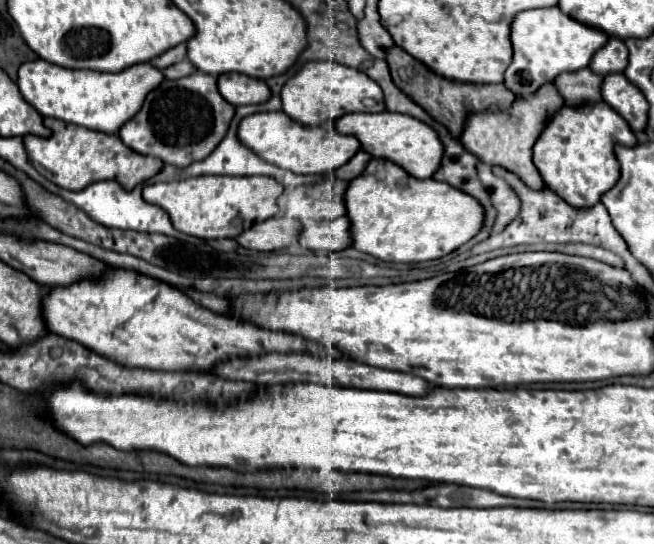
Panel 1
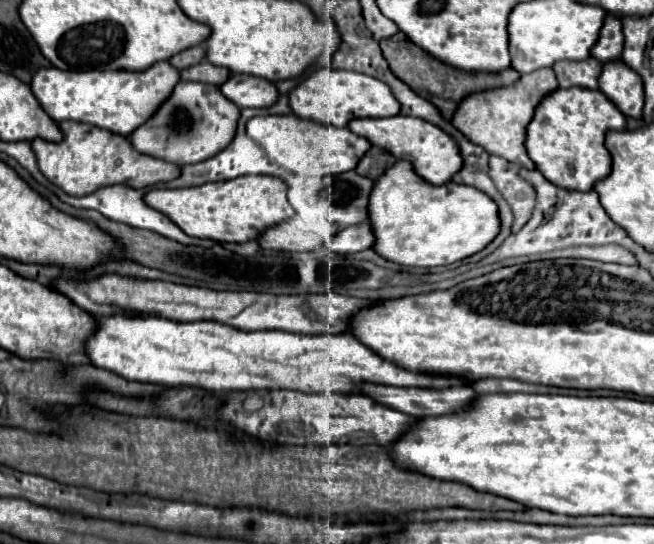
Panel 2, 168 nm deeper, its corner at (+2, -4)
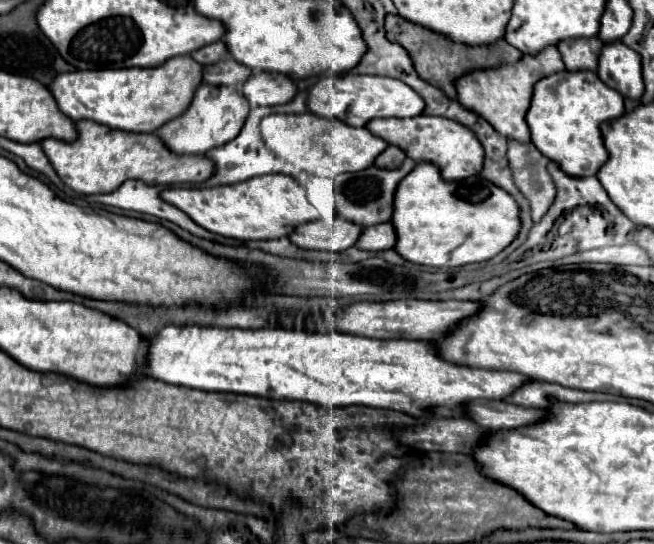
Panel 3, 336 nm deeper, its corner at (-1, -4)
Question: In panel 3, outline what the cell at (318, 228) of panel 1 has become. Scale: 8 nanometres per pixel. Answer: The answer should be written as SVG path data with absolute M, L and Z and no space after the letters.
M380 223L376 227L364 227L354 247L364 251L384 251L392 249L394 243L396 243L396 233L392 223Z

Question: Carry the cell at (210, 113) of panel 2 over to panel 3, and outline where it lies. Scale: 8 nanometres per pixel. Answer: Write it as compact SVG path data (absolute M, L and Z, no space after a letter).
M202 83L196 87L196 93L188 109L182 115L168 121L166 125L162 125L156 131L156 135L176 155L204 155L210 149L232 141L240 133L240 127L244 125L248 111L250 105L244 99L244 95L240 95L238 87L222 87L222 85L216 87Z

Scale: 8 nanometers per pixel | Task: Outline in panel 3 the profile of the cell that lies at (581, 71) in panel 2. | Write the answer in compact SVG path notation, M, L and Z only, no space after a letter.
M598 37L596 39L570 39L568 43L560 43L558 51L562 53L566 71L596 71L602 43Z

